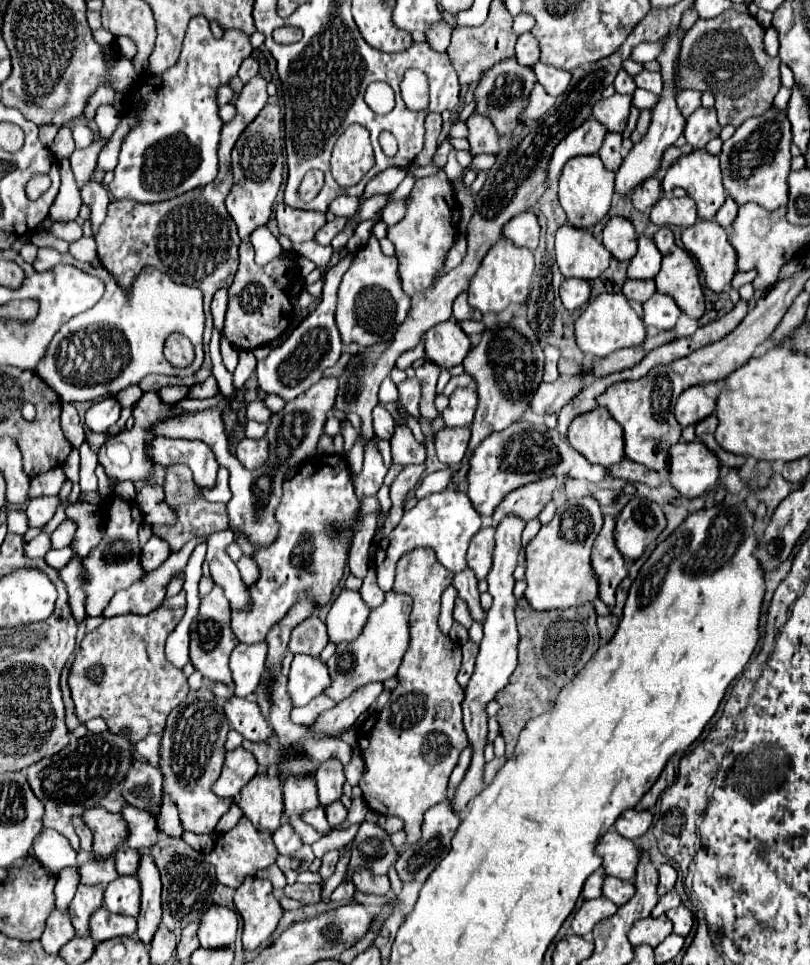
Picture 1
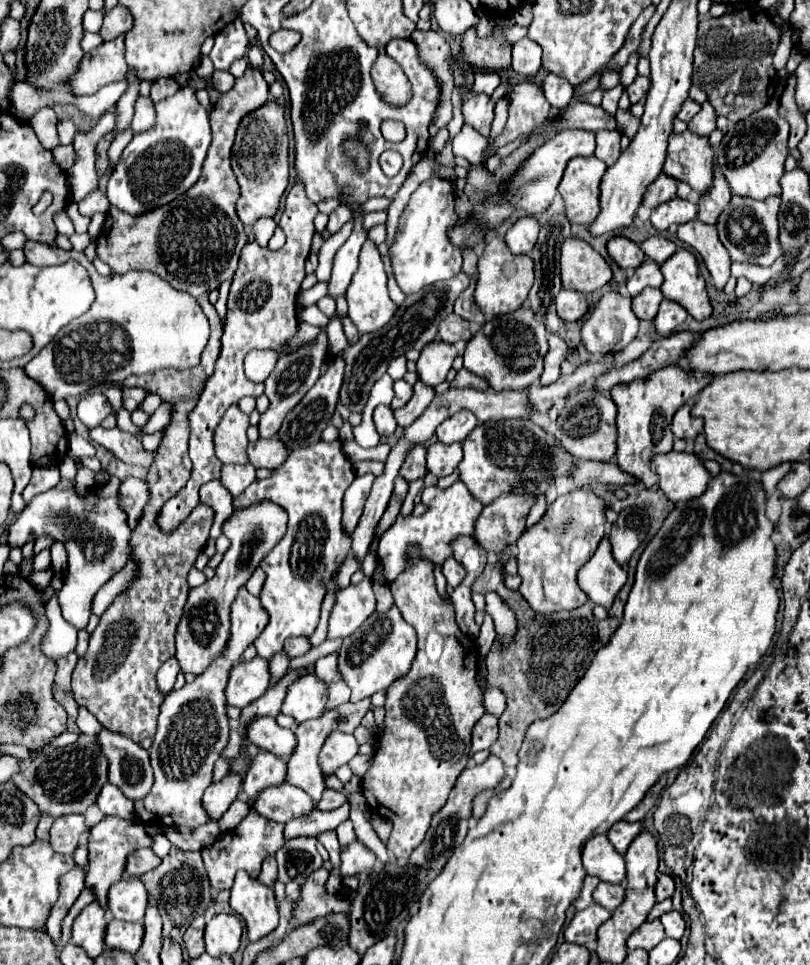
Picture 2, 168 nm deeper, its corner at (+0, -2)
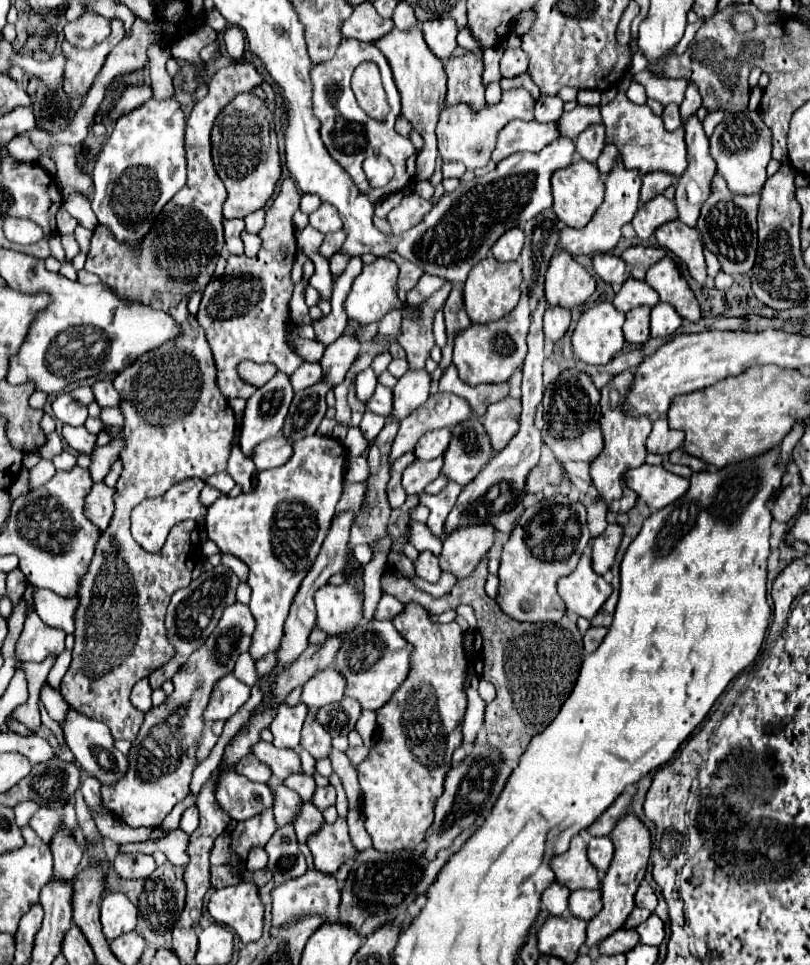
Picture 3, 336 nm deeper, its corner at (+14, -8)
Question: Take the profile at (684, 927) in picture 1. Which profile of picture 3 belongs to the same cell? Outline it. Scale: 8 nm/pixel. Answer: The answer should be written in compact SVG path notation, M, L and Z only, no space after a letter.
M652 913L650 919L646 919L644 923L640 923L636 927L638 935L640 935L640 943L644 945L660 945L662 939L664 939L664 923Z

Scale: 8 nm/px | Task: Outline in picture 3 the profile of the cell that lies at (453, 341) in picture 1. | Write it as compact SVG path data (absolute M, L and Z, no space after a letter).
M426 371L404 373L394 387L392 411L388 417L398 423L406 419L406 415L416 411L428 399L428 389L430 389L430 375Z

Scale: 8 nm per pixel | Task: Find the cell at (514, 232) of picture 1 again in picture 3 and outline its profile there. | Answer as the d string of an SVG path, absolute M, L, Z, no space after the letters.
M514 227L510 231L506 231L506 235L502 235L502 239L498 239L498 243L492 247L492 255L498 261L516 261L520 251L524 245L524 231Z

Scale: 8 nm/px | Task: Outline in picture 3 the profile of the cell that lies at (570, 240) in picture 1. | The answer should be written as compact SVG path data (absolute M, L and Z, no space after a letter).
M566 251L554 255L546 271L546 299L550 305L572 309L582 305L594 293L594 289L594 277Z

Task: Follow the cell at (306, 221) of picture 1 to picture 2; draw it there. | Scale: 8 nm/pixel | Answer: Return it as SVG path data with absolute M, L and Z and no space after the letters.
M294 183L290 193L284 201L284 211L280 217L280 227L286 233L286 245L278 251L262 249L256 243L248 243L242 249L238 271L234 273L230 295L228 295L228 317L224 325L222 335L222 351L216 361L216 369L202 395L198 405L188 417L190 425L190 459L192 459L192 477L186 483L184 489L176 497L172 497L160 511L158 523L160 527L170 533L180 521L188 517L188 513L200 503L198 489L200 485L220 479L220 467L214 453L214 429L218 427L218 421L226 413L226 409L234 403L238 403L242 397L260 397L264 393L264 385L252 383L242 371L242 359L252 349L276 349L280 351L288 339L298 329L296 319L296 297L300 291L300 283L304 279L304 263L312 247L312 239L316 235L314 229L314 217L318 215L318 207L306 197L304 187L300 183Z

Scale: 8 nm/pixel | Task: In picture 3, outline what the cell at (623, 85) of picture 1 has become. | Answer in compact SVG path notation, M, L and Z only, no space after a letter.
M576 107L570 113L564 113L558 119L558 131L562 131L560 137L576 139L580 131L584 131L590 123L600 121L600 109L598 107Z

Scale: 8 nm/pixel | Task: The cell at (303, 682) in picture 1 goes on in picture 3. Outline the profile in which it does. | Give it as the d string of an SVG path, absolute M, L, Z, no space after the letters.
M298 703L296 707L288 707L288 705L278 707L278 715L276 715L274 723L270 725L270 731L274 735L274 747L278 747L278 749L280 747L288 747L288 749L298 747L306 711L308 711L308 707L304 703Z

